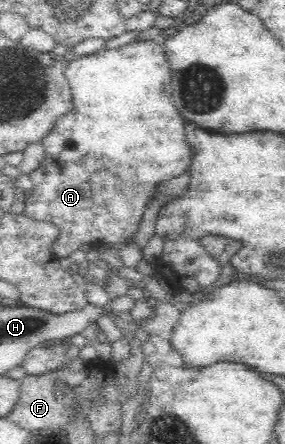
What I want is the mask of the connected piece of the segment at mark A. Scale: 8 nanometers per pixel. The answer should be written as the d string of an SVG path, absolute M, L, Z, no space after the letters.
M137 39L117 49L105 48L93 54L75 57L71 62L66 63L64 75L71 88L72 106L68 112L61 114L61 117L56 119L52 130L41 141L45 151L45 158L41 165L30 173L33 186L25 193L25 209L23 209L22 213L29 219L46 221L59 227L61 235L59 235L59 239L51 247L53 253L58 258L69 257L73 251L77 251L78 247L83 244L90 244L98 248L105 244L129 241L129 237L137 233L139 223L143 219L143 213L151 202L151 197L157 195L157 185L165 183L169 179L181 177L183 173L188 172L188 166L191 165L192 161L192 153L187 145L186 131L184 130L187 121L178 112L178 109L175 109L175 105L173 105L171 67L166 59L161 40Z

